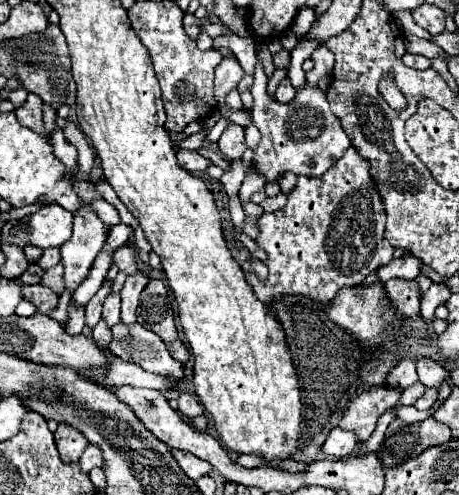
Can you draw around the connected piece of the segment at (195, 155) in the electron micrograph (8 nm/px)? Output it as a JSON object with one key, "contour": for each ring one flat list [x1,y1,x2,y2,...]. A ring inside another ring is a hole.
{"contour":[[179,150,177,152,177,162,181,168,185,168,187,172,205,172,207,164,211,160,207,160,205,156,201,156,197,150]]}

